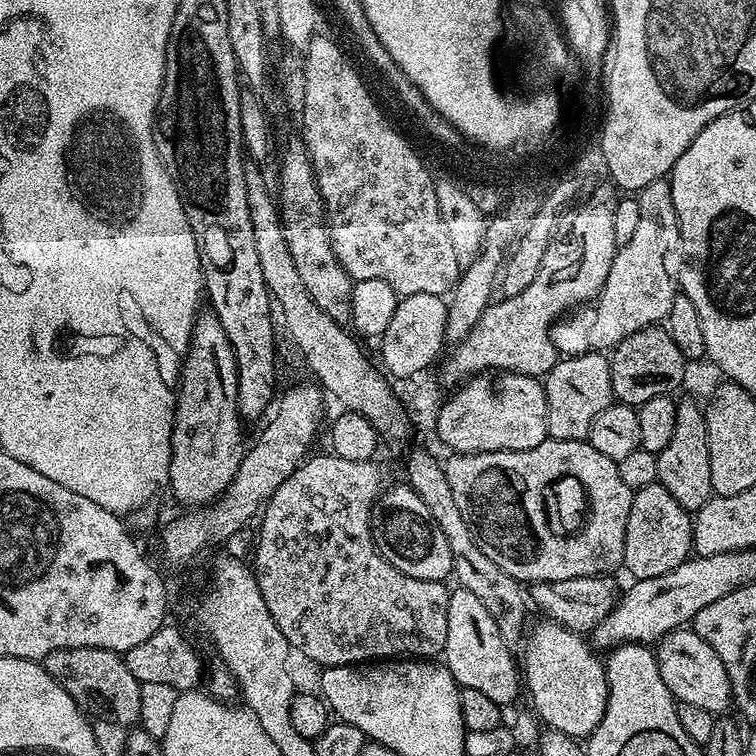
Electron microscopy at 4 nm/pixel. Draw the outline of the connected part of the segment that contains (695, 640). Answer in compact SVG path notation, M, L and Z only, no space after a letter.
M691 627L674 628L667 632L655 645L658 670L662 674L662 682L681 704L702 706L702 710L710 710L713 714L724 714L729 711L732 699L732 683L726 674L726 666L722 666L722 658Z

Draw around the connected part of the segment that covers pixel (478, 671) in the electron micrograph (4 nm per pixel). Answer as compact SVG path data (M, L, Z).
M457 587L455 591L449 595L448 598L448 613L446 614L446 646L442 653L442 660L446 667L450 670L450 674L454 674L457 684L461 688L469 688L470 690L482 690L482 694L487 694L495 704L516 704L518 698L516 695L521 695L522 692L522 676L518 671L518 664L512 661L513 649L502 638L502 634L498 634L498 626L494 626L494 618L490 618L490 614L486 611L486 606L482 606L481 600L479 600L474 594L470 594L470 590L466 590L462 587Z

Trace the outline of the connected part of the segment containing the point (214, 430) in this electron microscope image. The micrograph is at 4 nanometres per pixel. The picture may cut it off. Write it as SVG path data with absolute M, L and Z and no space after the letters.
M204 310L199 313L192 327L192 337L188 343L188 353L184 355L184 363L180 365L180 379L178 387L175 389L176 394L176 413L172 419L172 453L170 454L170 470L168 471L167 487L172 488L172 496L180 504L185 504L185 509L199 510L205 506L211 505L228 489L234 474L238 474L238 466L242 462L246 451L246 440L240 433L242 421L240 411L238 410L238 366L234 362L234 350L230 346L230 338L226 338L226 330L222 330L222 322L218 322L215 312Z

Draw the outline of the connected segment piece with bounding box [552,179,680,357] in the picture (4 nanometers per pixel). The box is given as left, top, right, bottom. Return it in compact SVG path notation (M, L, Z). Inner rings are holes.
M667 179L650 182L638 193L640 201L640 217L638 227L634 229L634 238L616 249L614 266L610 266L610 274L606 274L606 282L600 295L596 297L594 306L580 306L571 314L565 315L552 326L552 341L561 357L581 356L593 350L611 350L621 344L627 336L652 324L667 321L670 302L678 294L678 284L674 272L668 269L668 255L680 247L680 223L674 210L672 185Z

